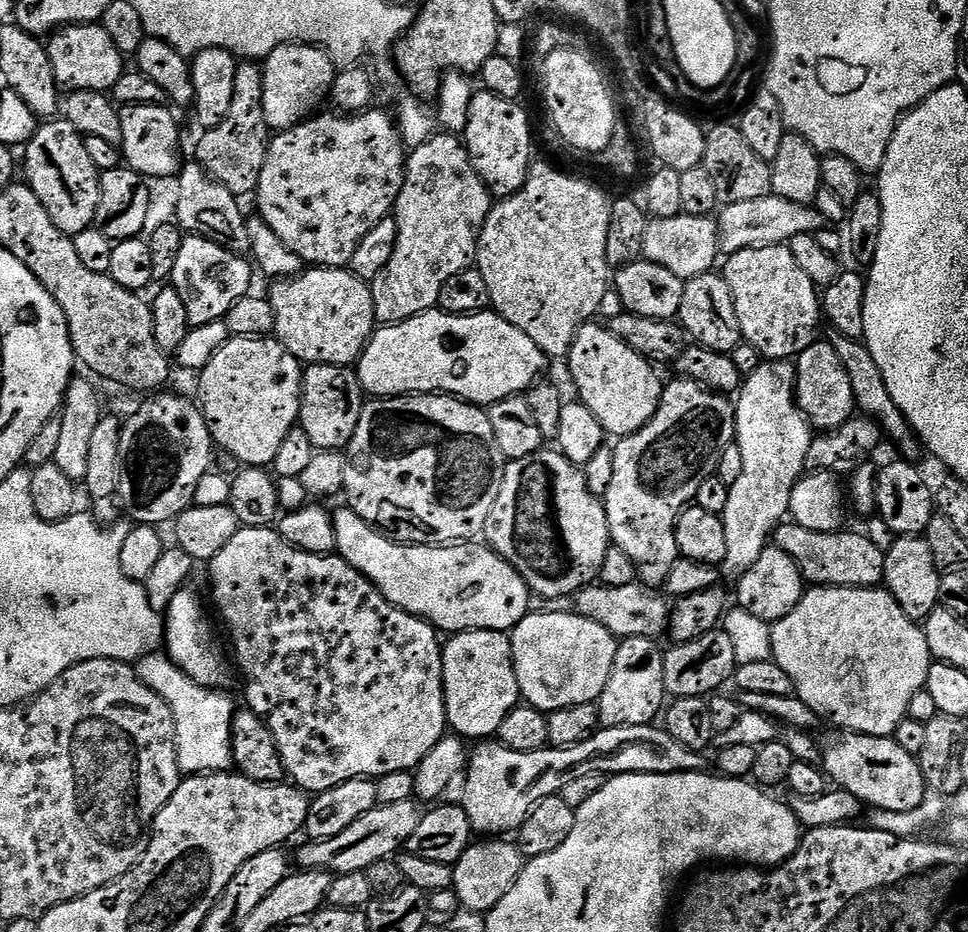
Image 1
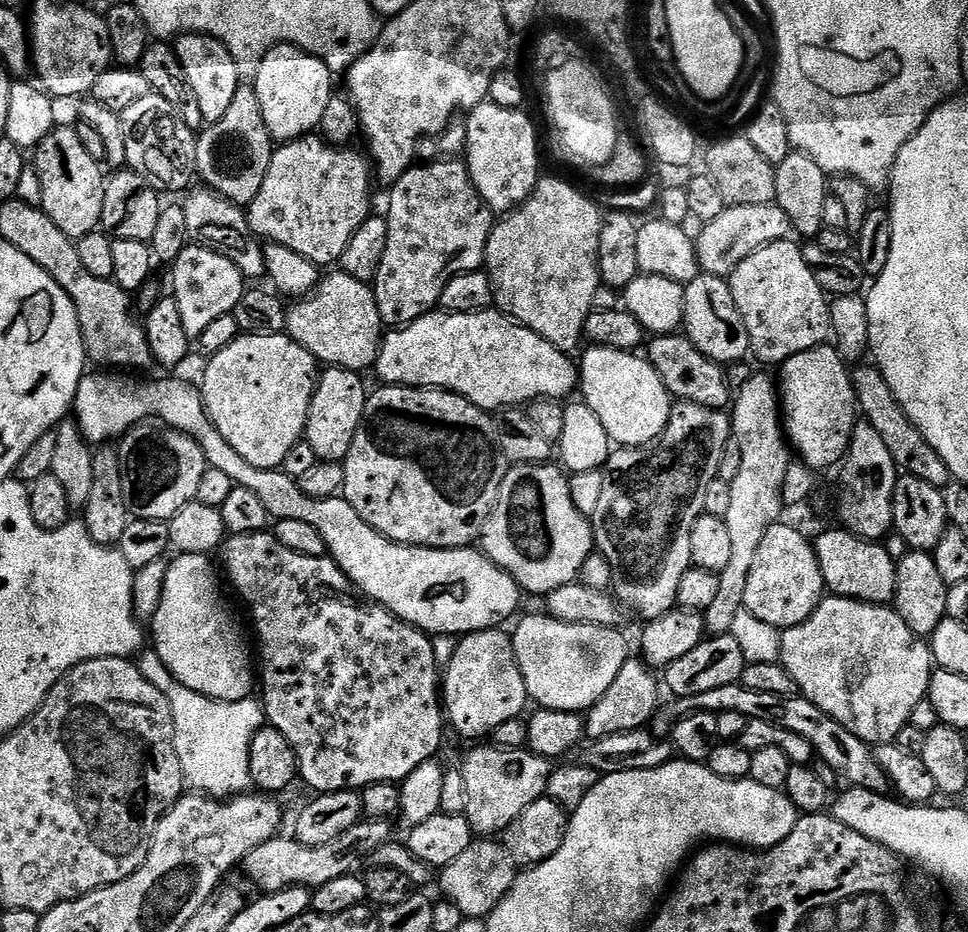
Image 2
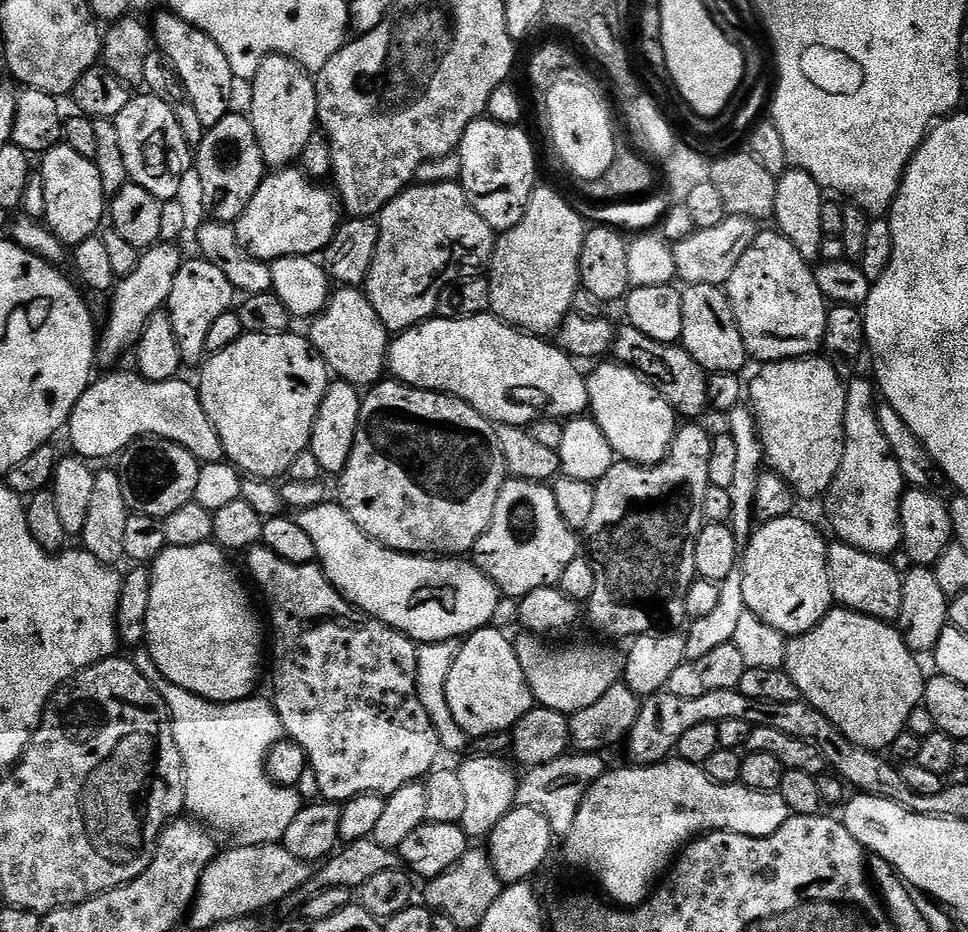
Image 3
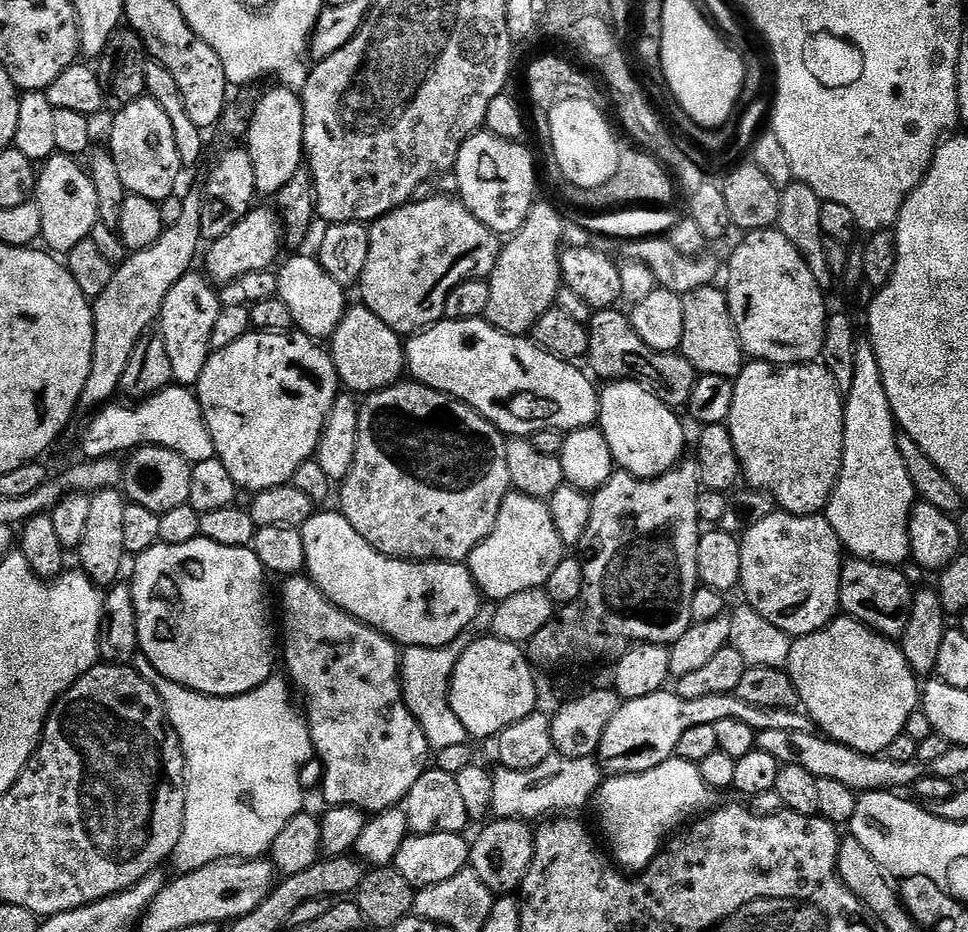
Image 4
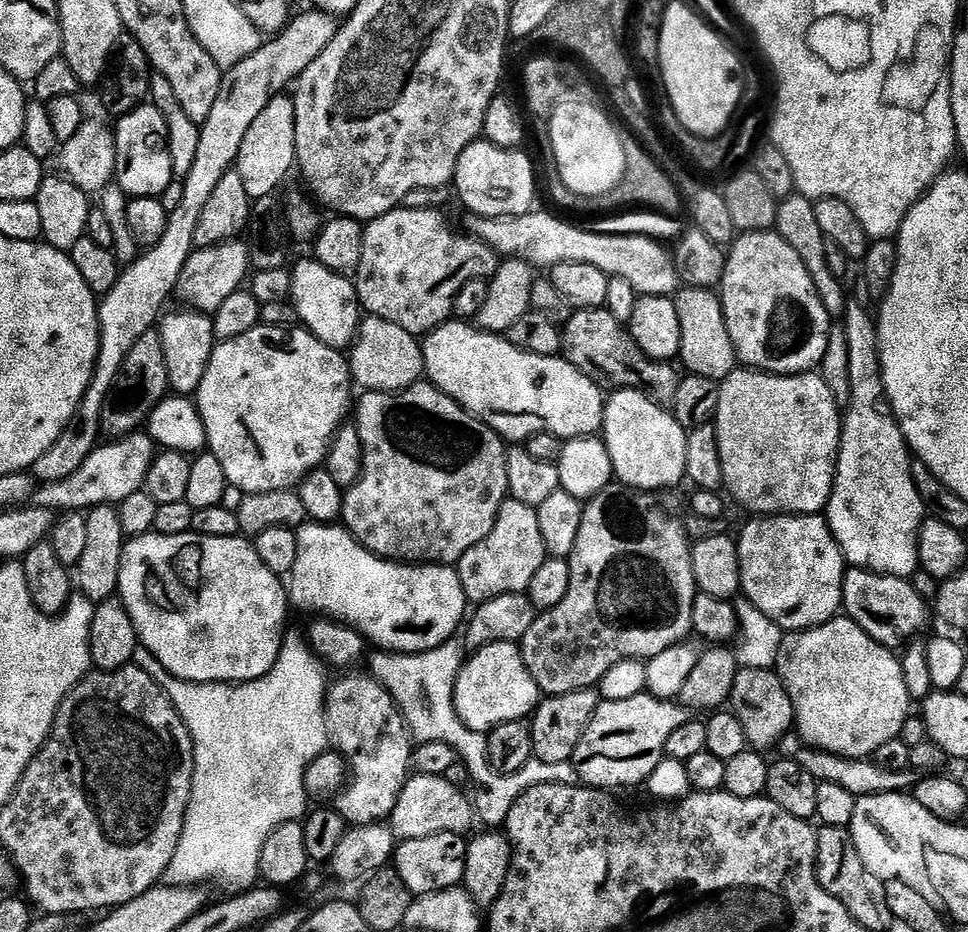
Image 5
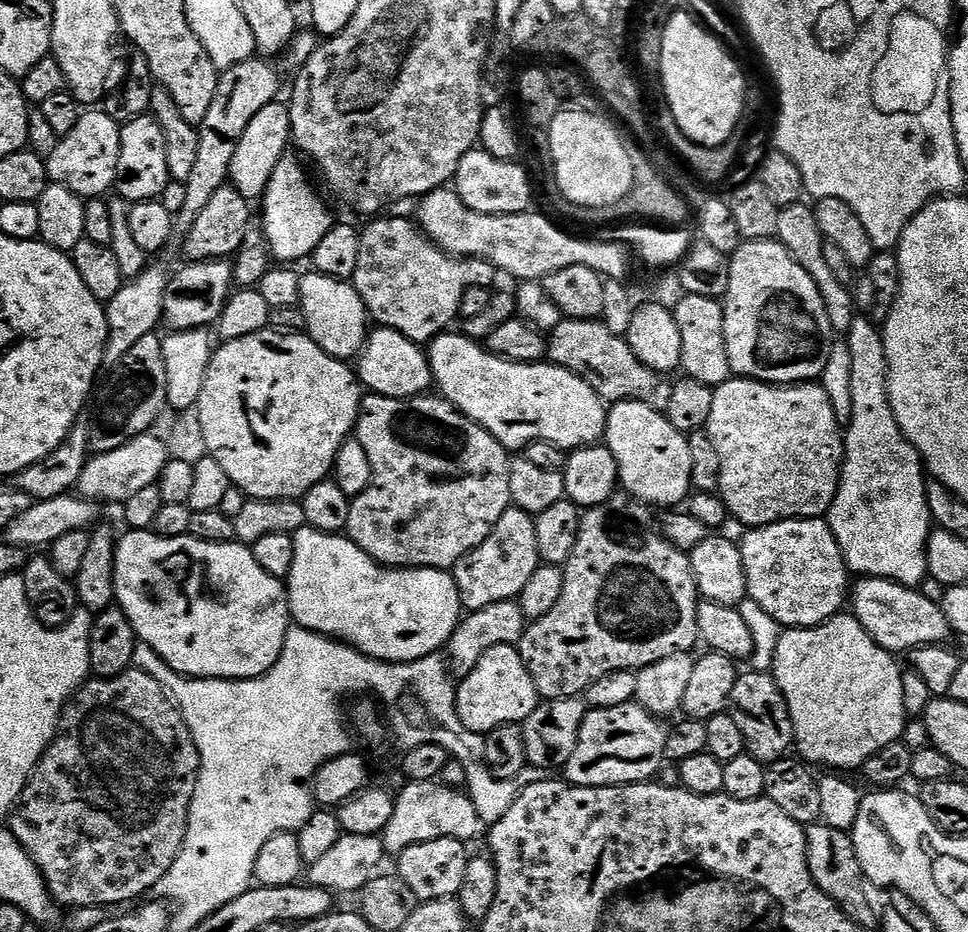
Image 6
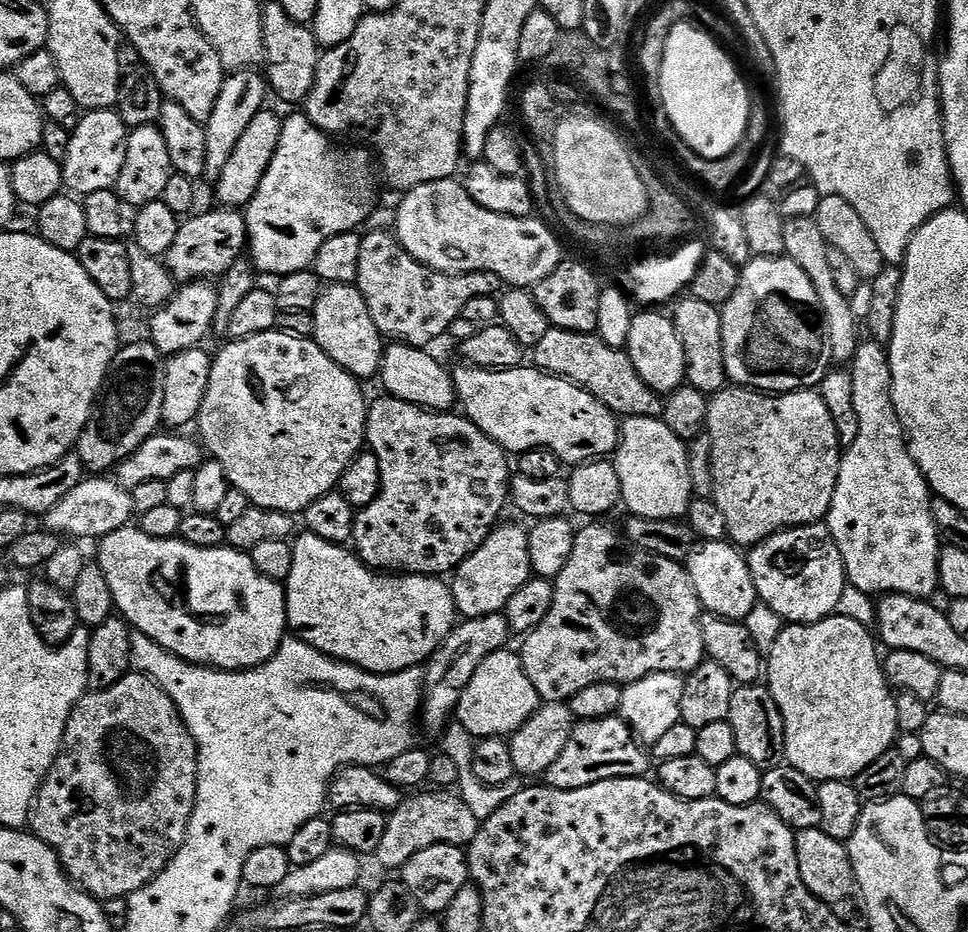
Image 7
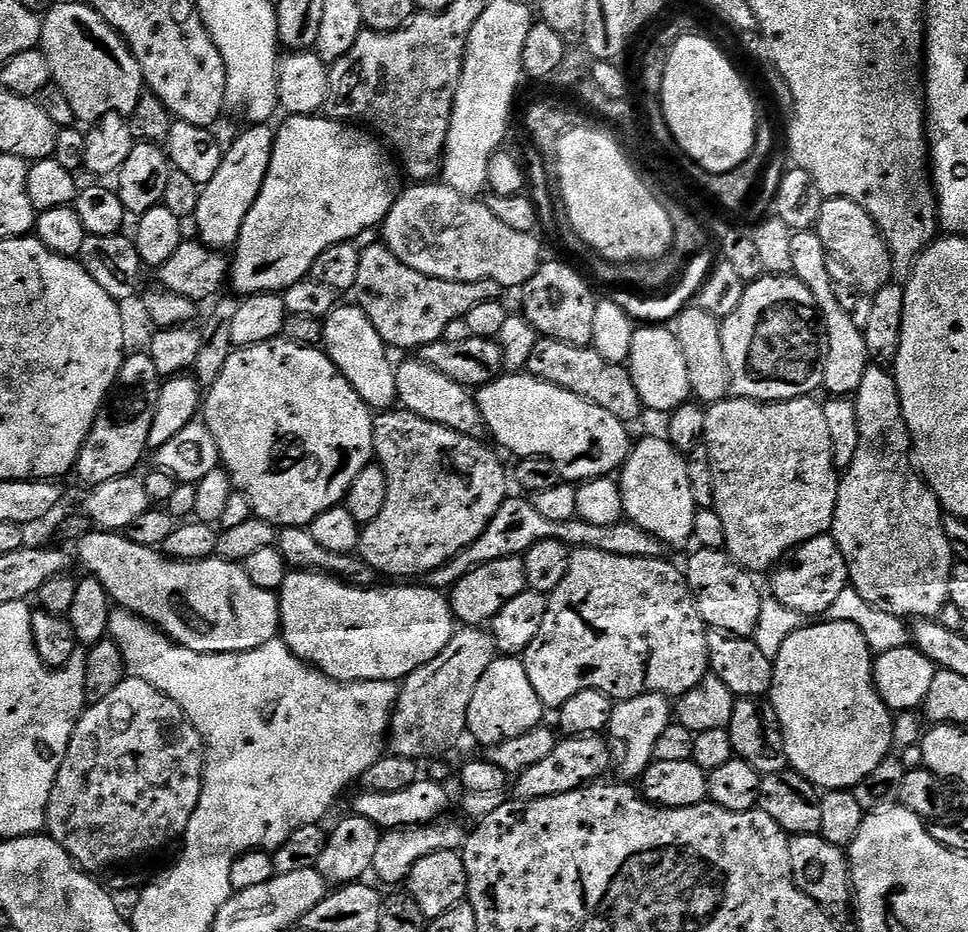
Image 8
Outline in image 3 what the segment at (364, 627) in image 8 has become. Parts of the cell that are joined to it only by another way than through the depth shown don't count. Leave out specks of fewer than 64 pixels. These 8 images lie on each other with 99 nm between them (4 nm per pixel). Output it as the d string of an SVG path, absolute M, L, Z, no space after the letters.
M325 502L295 513L294 519L306 534L310 534L316 547L316 560L326 578L355 608L368 616L389 624L394 630L406 634L420 644L440 644L443 640L467 638L480 628L493 623L500 608L502 593L496 584L482 574L476 565L464 558L429 558L407 552L395 552L370 539L346 514L339 503Z

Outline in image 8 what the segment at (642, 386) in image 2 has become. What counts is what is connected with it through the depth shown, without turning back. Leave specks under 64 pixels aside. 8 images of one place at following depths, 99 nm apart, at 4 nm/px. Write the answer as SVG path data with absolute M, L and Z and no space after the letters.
M648 436L631 445L628 461L624 464L618 476L625 517L637 524L644 531L648 531L654 538L658 538L669 549L680 548L687 540L693 539L694 518L697 506L694 493L690 490L690 474L685 453L678 451L666 438L660 440L656 436Z

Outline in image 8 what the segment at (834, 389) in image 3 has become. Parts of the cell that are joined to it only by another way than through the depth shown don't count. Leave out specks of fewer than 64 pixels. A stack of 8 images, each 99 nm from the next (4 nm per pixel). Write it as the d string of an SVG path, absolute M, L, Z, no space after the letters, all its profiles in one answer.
M799 396L797 400L777 400L761 402L743 398L729 398L711 405L706 411L706 430L704 431L703 447L708 450L710 466L714 474L714 507L718 518L722 518L722 527L726 529L724 548L733 560L737 560L743 568L753 574L771 573L791 553L792 549L804 544L810 538L831 533L834 522L834 510L838 506L838 490L840 489L841 473L834 462L834 454L830 446L830 430L826 427L826 414L823 403L816 398Z

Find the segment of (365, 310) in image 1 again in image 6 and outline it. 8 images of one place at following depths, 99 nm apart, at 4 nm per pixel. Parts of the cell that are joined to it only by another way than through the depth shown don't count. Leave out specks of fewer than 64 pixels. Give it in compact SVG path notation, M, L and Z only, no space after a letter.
M377 327L369 331L364 350L358 357L359 364L358 379L361 385L377 396L408 400L412 396L425 395L434 384L427 351L410 338L398 334L398 330Z

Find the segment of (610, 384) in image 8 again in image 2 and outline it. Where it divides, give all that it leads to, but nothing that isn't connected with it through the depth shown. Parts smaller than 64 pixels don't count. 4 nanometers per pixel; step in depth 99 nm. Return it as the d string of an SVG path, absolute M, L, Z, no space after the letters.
M683 334L653 335L647 341L647 348L646 359L648 363L662 378L666 390L677 401L685 404L697 404L706 408L719 408L721 410L729 407L730 389L725 369L710 358L706 358L706 354L702 354L694 346L694 342L688 340L687 336Z

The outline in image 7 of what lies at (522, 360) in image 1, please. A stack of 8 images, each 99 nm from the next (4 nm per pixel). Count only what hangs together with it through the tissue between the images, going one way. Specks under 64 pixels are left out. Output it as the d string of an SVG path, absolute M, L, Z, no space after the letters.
M535 366L501 372L463 367L452 372L459 407L505 453L549 448L565 465L579 466L611 457L620 445L622 424L618 417L598 398L569 380L550 376Z

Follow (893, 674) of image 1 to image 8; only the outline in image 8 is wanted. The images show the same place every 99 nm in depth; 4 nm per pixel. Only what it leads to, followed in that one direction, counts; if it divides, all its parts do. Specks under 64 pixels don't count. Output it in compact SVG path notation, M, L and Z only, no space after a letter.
M828 619L809 623L786 638L782 650L778 650L778 658L772 661L774 678L770 703L782 726L782 738L791 771L805 776L821 790L851 790L893 751L893 713L882 702L876 689L872 677L874 654L862 630L848 620Z

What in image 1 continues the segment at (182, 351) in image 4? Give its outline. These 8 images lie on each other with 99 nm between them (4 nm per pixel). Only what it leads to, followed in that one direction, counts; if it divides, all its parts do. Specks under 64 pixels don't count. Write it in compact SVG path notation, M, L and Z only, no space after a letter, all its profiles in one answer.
M188 234L181 242L170 284L178 290L186 306L186 318L190 318L192 327L197 328L206 326L206 322L225 319L230 306L234 306L238 298L249 295L252 272L253 265L241 253L226 250L205 236Z

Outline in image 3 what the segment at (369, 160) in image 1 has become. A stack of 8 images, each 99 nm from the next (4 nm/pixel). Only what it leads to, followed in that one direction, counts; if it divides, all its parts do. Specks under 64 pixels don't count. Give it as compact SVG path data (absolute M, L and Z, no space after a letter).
M296 166L272 170L258 186L250 206L237 218L234 231L238 242L254 258L271 262L287 256L323 253L342 223L342 205L331 187L317 182Z

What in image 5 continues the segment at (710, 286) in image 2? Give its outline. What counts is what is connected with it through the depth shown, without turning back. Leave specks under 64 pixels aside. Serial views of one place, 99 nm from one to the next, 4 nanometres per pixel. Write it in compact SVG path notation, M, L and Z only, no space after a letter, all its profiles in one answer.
M681 287L674 297L678 310L678 323L682 326L679 363L688 367L694 376L724 380L738 367L734 342L730 342L730 330L726 330L726 314L719 295L713 289Z

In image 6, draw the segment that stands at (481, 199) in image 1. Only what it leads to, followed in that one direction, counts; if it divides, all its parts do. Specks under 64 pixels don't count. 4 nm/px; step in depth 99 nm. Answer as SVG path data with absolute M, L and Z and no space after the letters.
M393 215L363 225L358 270L354 270L350 282L358 290L373 325L398 330L398 334L424 346L457 323L462 294L471 288L492 288L498 270L488 260L449 256L413 221L411 224L403 215Z

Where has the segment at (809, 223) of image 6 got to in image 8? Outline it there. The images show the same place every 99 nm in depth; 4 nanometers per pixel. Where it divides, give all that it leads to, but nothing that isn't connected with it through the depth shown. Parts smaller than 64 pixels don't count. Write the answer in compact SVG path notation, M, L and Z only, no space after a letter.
M814 230L793 232L790 238L790 251L794 254L792 272L814 294L820 314L824 318L826 338L826 358L824 359L823 391L828 396L851 397L862 386L862 374L870 367L870 357L864 330L854 326L852 313L847 312L838 298L834 298L834 286L830 286L830 273L826 270L828 252L822 246L822 238Z

